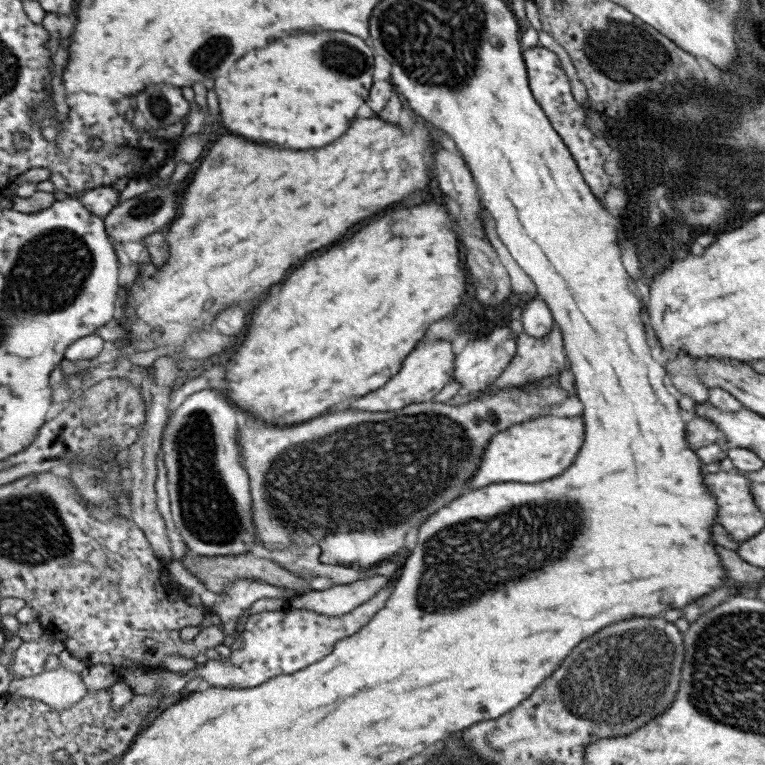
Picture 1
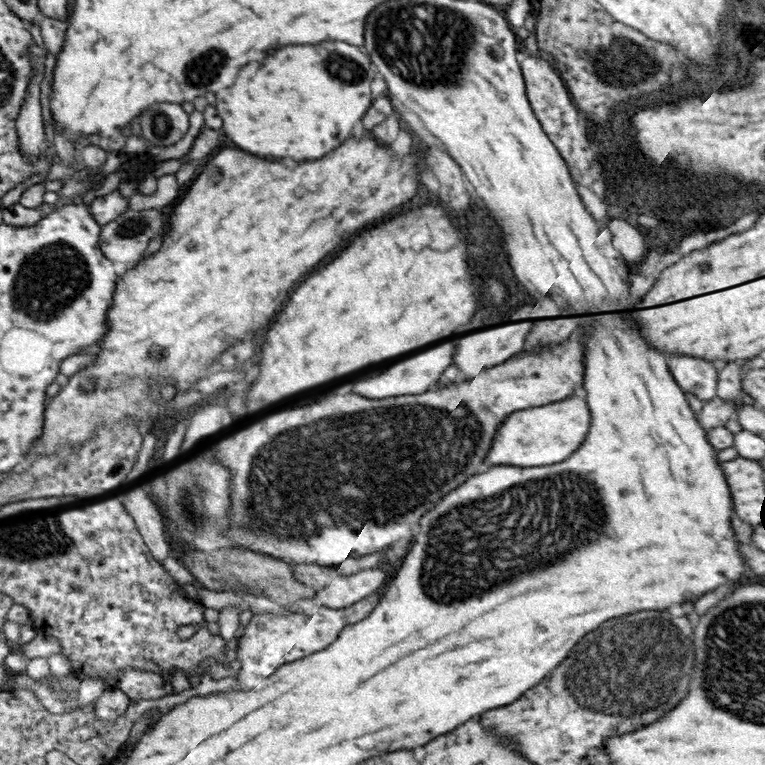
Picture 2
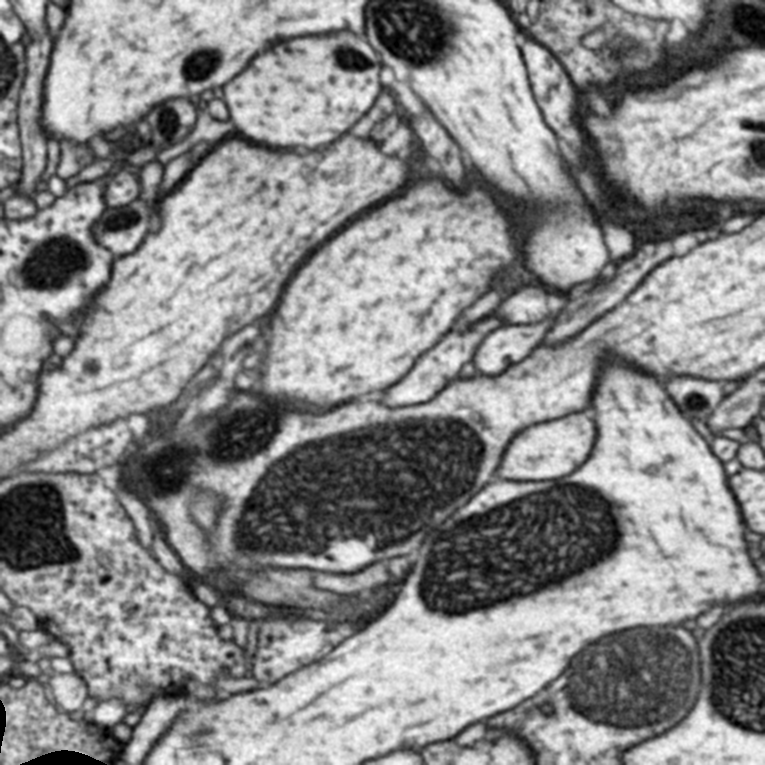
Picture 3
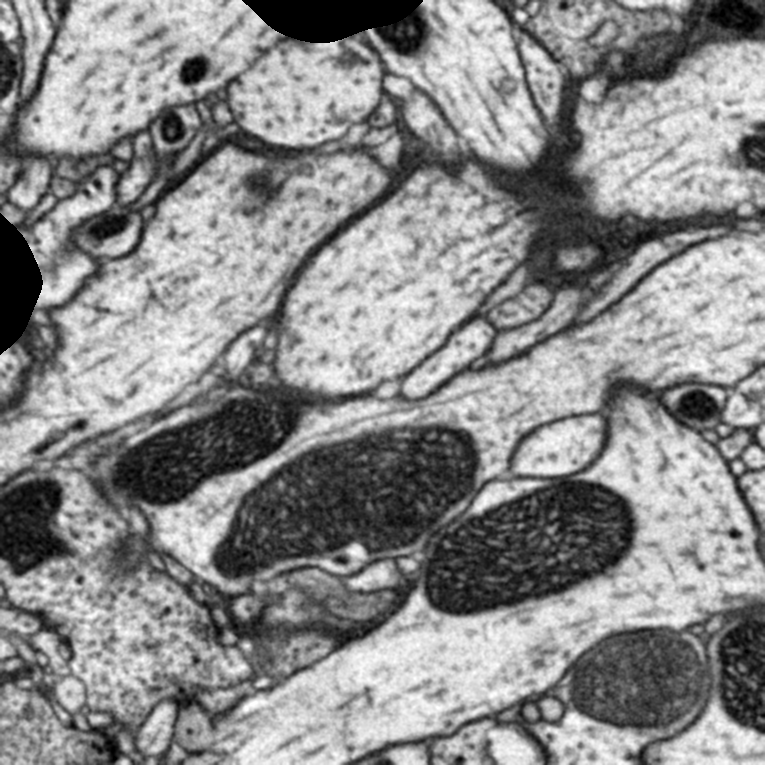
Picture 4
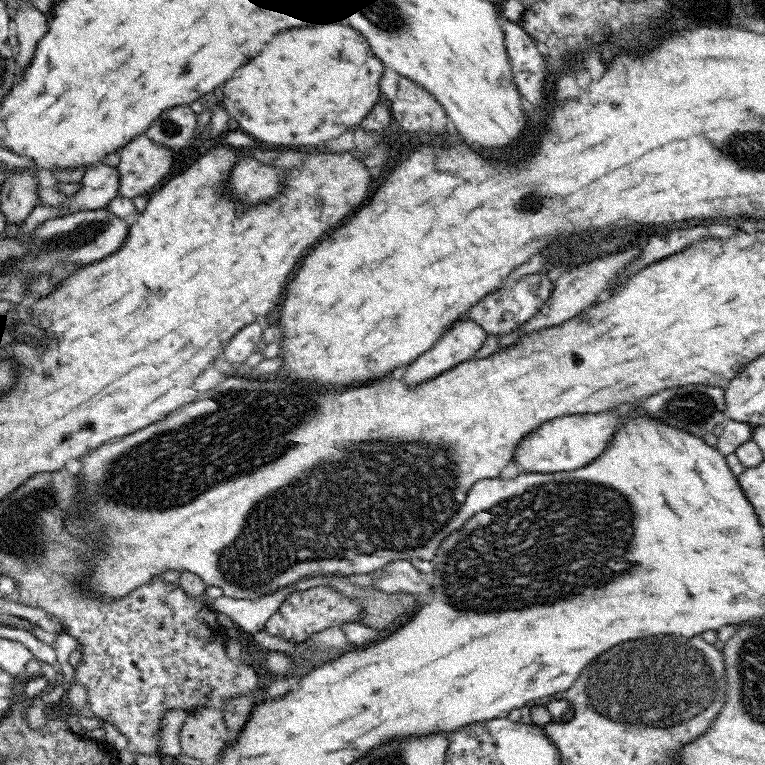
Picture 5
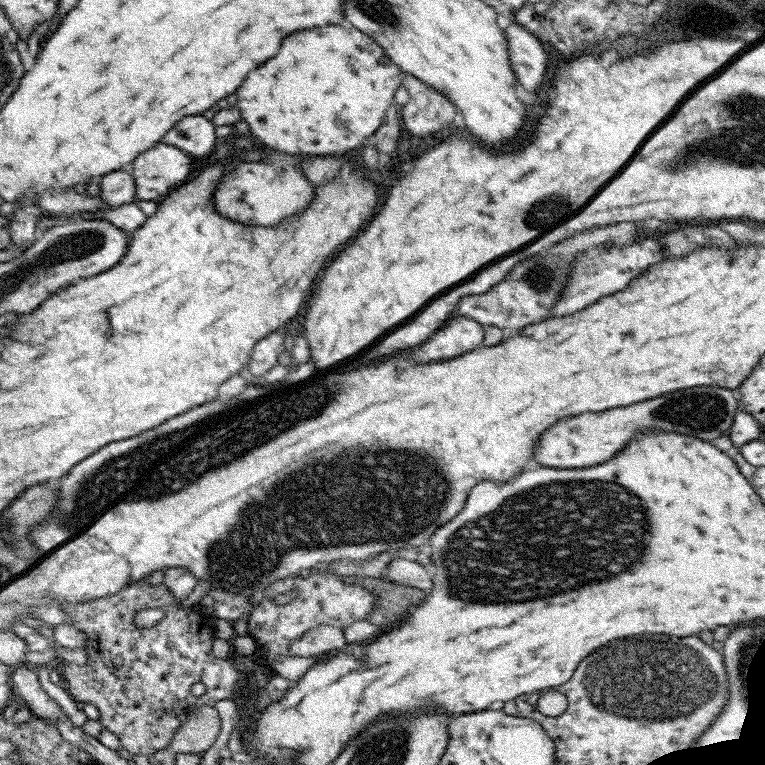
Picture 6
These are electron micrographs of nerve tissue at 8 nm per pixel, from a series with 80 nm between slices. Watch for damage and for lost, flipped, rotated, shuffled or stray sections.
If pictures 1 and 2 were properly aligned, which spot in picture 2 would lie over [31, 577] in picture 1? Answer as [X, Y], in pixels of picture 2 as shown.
[23, 571]

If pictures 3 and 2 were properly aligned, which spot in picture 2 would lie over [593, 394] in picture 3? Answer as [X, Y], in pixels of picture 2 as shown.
[595, 380]

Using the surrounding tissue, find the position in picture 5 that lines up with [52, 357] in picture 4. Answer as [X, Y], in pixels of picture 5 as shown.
[59, 360]

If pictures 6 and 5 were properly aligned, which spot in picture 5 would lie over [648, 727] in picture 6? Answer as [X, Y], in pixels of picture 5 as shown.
[656, 732]

